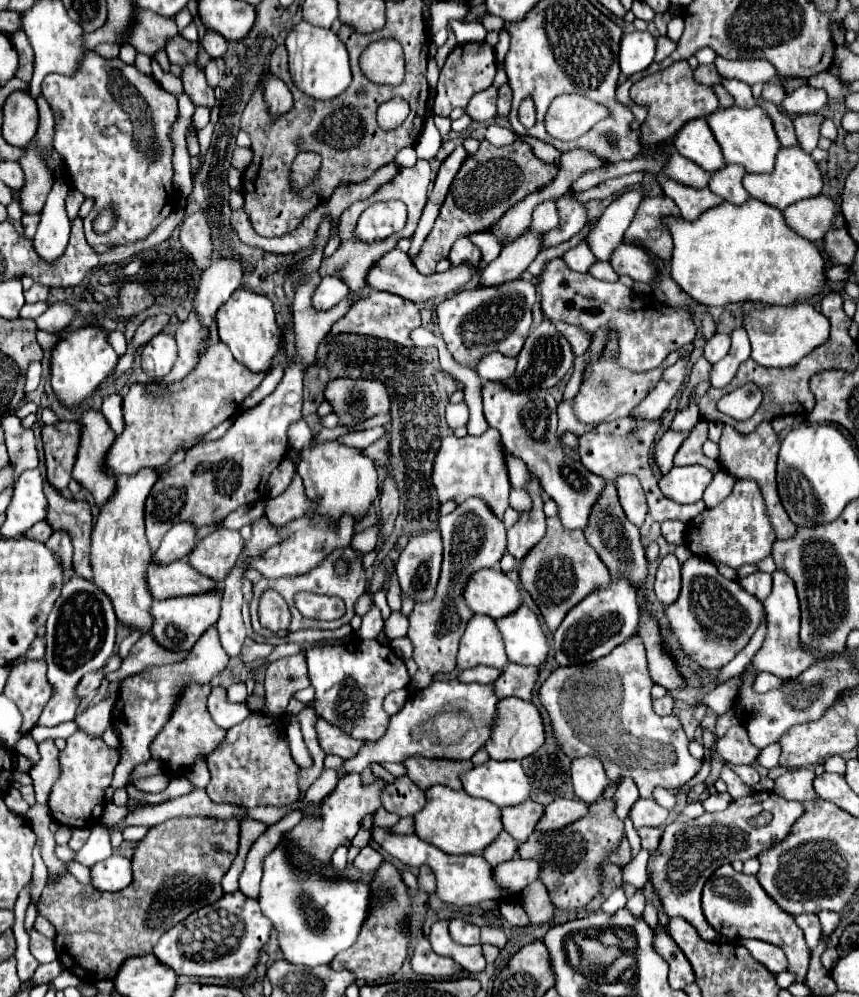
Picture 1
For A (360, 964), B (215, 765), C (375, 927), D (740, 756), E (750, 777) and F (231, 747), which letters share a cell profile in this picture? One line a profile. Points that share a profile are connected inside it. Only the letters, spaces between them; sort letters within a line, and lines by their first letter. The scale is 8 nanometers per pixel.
A C
B F
D
E

